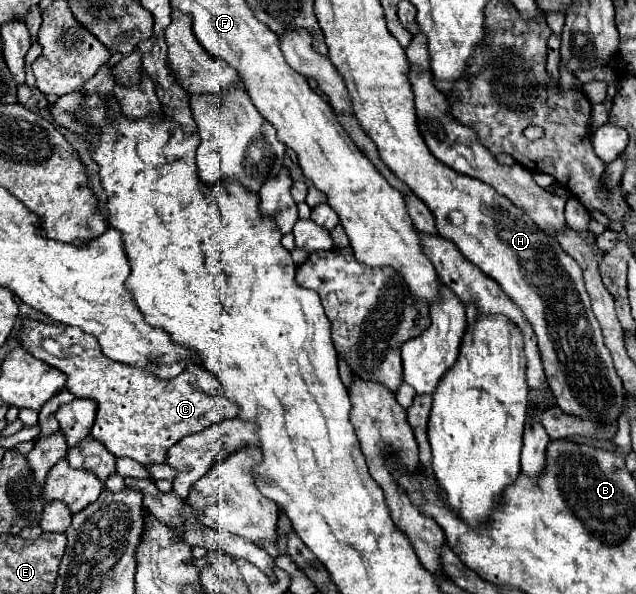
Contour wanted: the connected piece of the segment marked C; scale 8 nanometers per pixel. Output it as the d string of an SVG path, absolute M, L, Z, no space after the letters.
M29 317L21 319L21 329L17 331L17 341L33 357L63 371L67 375L67 389L75 397L97 401L97 417L95 417L95 425L91 429L91 437L97 439L99 443L103 443L109 449L109 453L115 457L131 457L131 459L139 461L141 465L165 463L167 449L171 445L175 445L179 439L183 439L189 433L199 433L217 421L231 419L239 411L239 407L235 403L231 403L229 399L227 399L227 403L223 403L225 395L221 395L217 377L211 371L205 371L205 367L201 367L197 363L189 363L185 367L185 371L181 375L177 375L175 379L159 379L155 375L153 365L133 367L133 365L125 365L125 363L105 357L101 353L97 339L83 333L81 329L63 325L55 327L55 325L47 325L47 323L29 319Z

